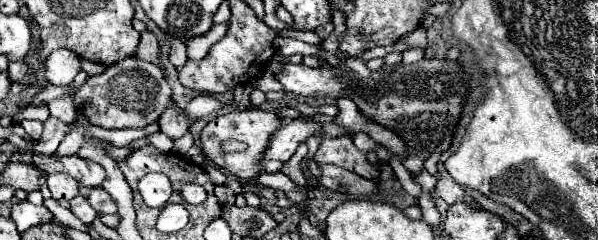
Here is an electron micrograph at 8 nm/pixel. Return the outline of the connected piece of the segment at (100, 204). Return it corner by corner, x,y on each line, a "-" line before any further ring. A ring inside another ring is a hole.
102,187
90,191
88,203
90,203
100,215
104,215
104,213
110,213
110,215
112,215
112,213
116,213
116,203
112,201
112,197
110,197

